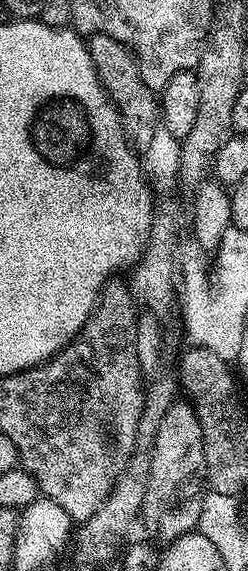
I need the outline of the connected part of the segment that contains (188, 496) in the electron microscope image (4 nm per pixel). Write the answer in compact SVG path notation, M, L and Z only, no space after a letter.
M185 399L168 405L158 420L154 441L149 441L148 447L148 490L144 490L140 524L146 527L152 539L159 540L159 545L165 546L195 531L202 509L206 463L200 424L194 407Z

